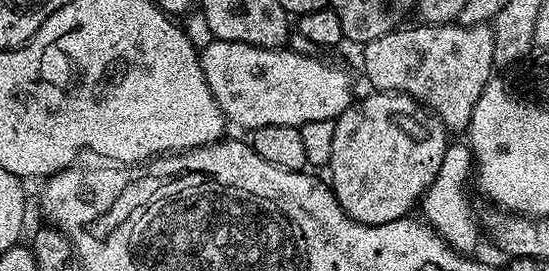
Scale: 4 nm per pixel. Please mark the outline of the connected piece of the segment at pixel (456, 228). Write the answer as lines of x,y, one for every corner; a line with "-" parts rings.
460,141
458,143
449,143
446,154
442,158
442,166
434,178
434,182
424,192
420,199
420,211
422,210
423,219
429,224
429,227
435,229
437,235
445,240
445,243
451,245
457,252
465,254
475,253
478,244
478,230
480,224
478,218
474,216
472,206
464,194
456,194
456,183
462,183
467,177
471,177
474,168
472,159
472,149
467,143

